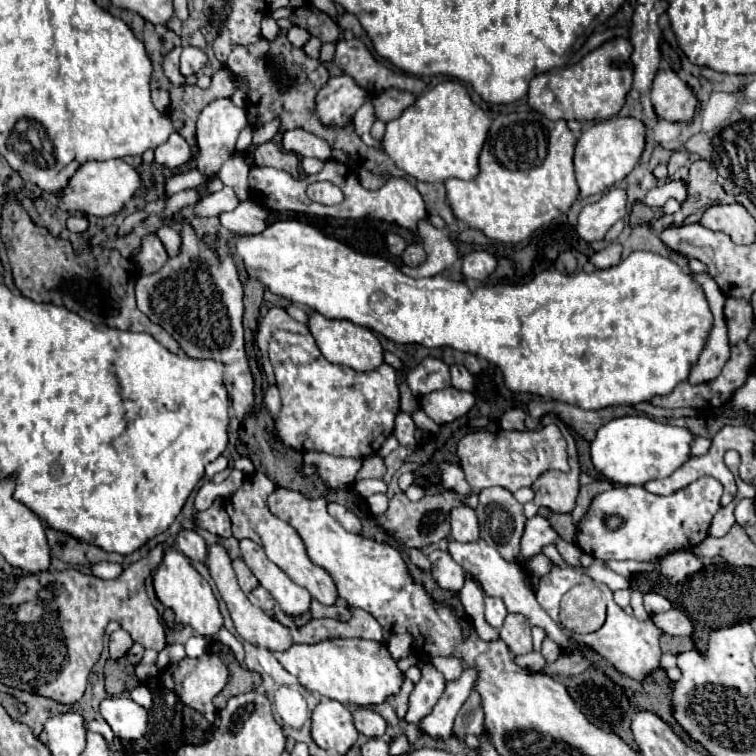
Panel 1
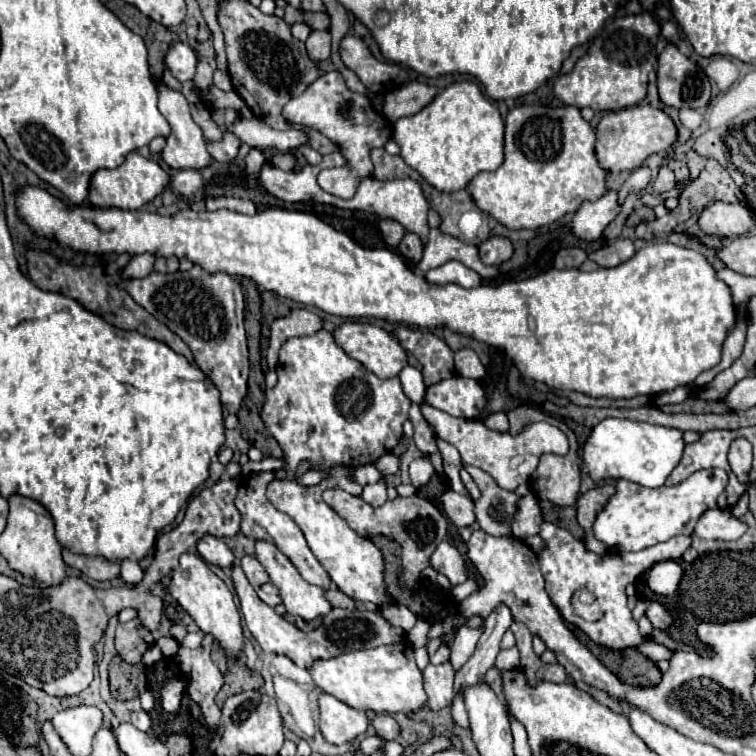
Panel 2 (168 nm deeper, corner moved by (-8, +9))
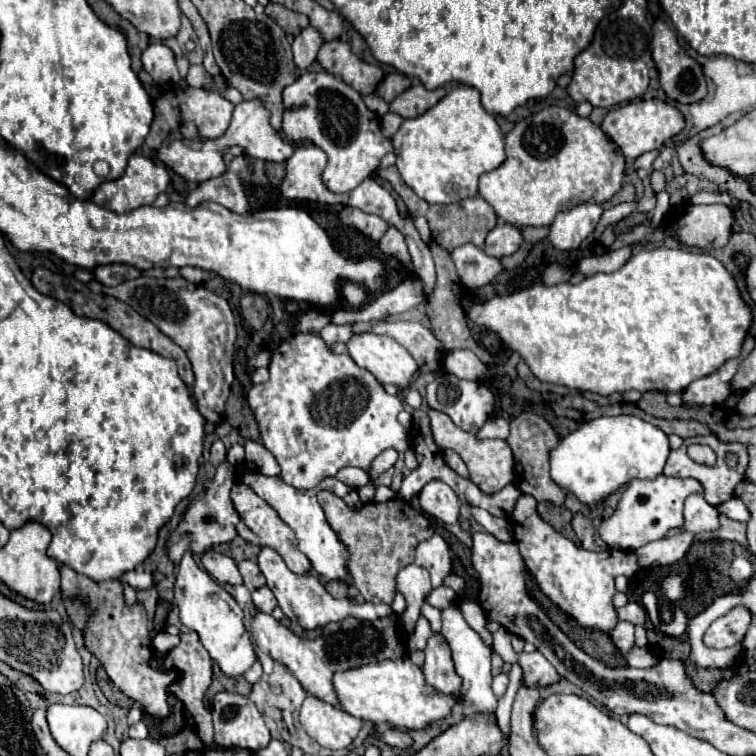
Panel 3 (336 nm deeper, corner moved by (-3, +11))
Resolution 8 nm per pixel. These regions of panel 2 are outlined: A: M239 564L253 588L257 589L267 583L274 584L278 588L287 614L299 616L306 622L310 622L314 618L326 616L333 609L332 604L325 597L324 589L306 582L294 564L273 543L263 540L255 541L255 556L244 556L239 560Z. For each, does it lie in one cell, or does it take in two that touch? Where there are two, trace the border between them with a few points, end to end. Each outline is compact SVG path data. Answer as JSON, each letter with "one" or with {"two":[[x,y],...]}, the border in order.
{"A":{"two":[[255,556],[265,569],[269,582]]}}

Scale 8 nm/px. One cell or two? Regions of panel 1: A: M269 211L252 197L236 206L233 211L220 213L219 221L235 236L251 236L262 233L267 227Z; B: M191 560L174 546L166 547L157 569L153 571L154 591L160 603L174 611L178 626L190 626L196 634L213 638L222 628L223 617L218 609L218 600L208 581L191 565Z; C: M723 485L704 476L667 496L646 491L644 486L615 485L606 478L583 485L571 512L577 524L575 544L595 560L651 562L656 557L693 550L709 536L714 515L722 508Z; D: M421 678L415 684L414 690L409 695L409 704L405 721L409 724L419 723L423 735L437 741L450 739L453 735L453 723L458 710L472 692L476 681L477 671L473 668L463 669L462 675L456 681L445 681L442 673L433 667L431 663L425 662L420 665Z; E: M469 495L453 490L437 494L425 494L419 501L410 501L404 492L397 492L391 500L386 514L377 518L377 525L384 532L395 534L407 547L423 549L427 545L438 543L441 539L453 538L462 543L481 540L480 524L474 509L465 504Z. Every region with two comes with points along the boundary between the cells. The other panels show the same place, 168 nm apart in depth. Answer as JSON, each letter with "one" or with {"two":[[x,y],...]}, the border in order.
{"A":"one","B":"one","C":{"two":[[615,485],[599,492],[591,500],[578,523]]},"D":{"two":[[447,682],[444,685],[443,693],[431,710],[419,722]]},"E":{"two":[[464,504],[457,506],[450,513],[451,537]]}}

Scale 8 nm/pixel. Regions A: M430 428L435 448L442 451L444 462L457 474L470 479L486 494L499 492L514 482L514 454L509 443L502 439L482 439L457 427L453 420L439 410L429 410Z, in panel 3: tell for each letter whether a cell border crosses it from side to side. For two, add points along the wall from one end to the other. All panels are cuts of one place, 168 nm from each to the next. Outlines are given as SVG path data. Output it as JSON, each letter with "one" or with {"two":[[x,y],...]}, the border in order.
{"A":{"two":[[441,450],[446,448],[452,449],[460,457],[468,470],[468,478]]}}

